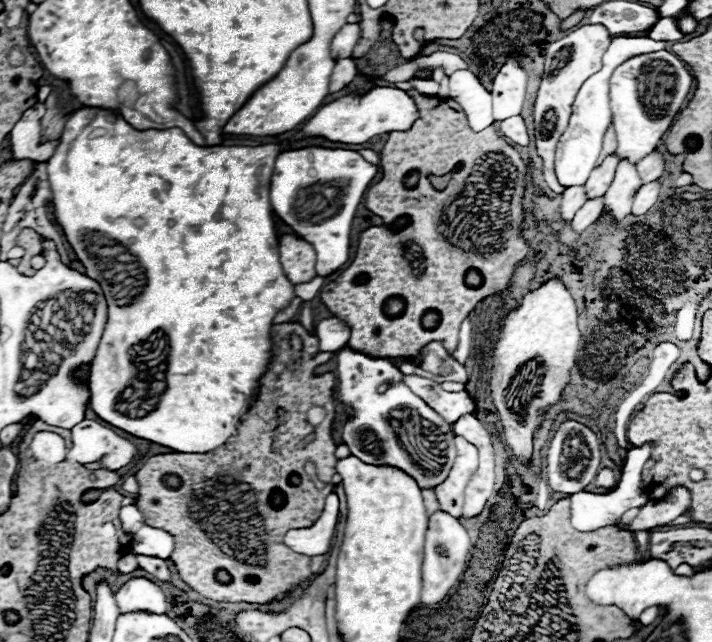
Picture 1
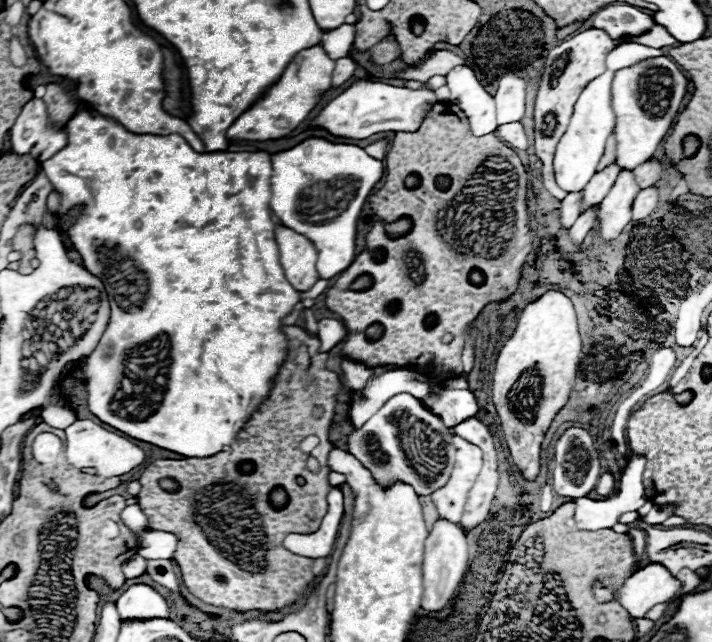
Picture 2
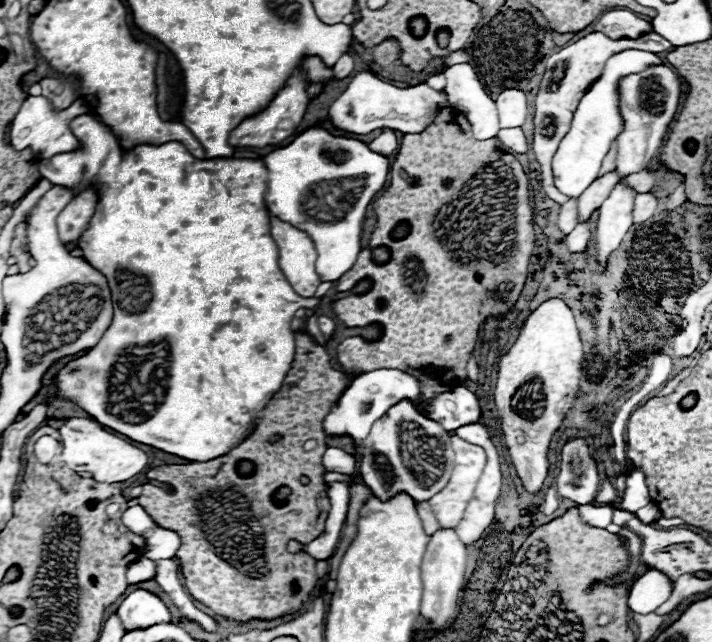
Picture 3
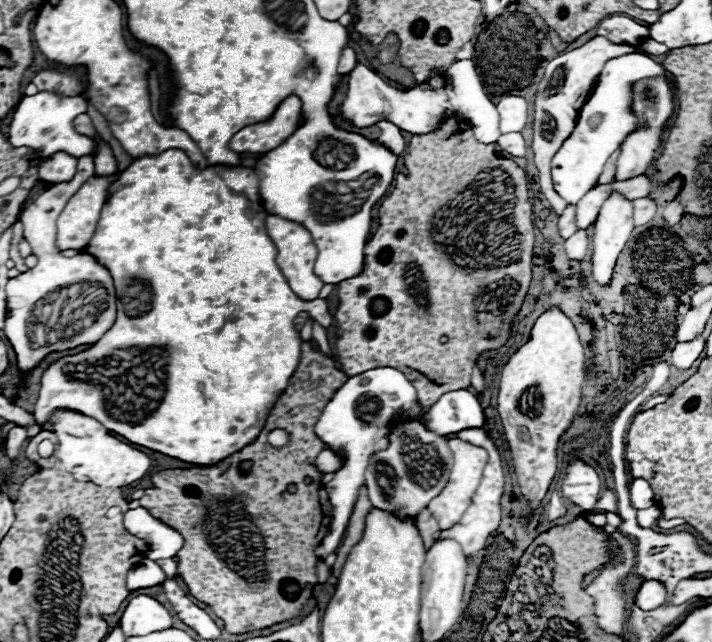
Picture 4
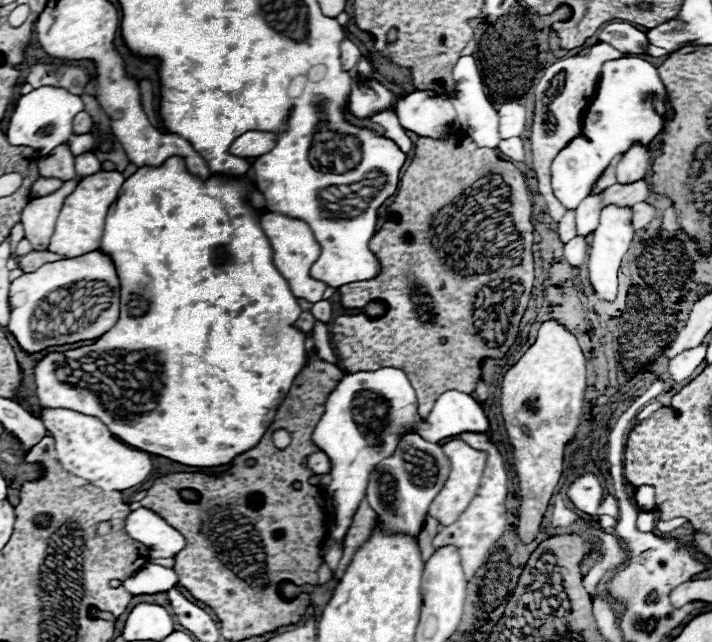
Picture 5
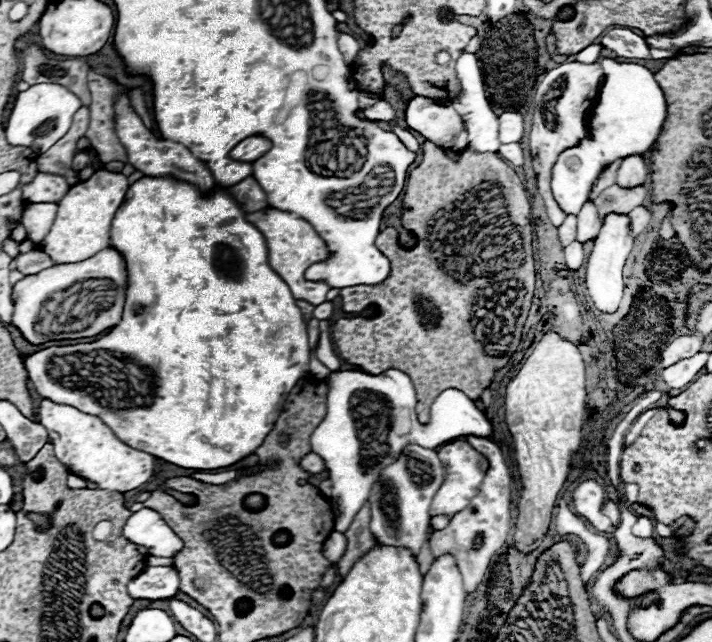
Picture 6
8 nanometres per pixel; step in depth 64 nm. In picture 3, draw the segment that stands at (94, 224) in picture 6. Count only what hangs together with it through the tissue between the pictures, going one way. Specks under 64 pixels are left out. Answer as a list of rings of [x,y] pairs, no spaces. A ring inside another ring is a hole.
[[[86,190],[80,196],[76,196],[56,218],[58,234],[62,244],[74,244],[78,242],[78,236],[90,222],[90,216],[94,214],[96,206],[96,190]]]

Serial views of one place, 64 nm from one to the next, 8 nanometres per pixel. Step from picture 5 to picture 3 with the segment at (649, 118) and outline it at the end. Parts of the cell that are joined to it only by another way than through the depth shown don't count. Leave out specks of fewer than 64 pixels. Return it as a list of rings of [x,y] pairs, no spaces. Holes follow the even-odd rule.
[[[624,50],[606,60],[602,76],[592,82],[592,88],[588,88],[588,92],[580,100],[572,118],[572,128],[560,142],[552,160],[554,182],[562,194],[566,194],[568,198],[578,198],[598,178],[598,170],[610,148],[610,142],[622,132],[622,118],[618,112],[618,78],[640,72],[650,64],[660,64],[660,60],[664,60],[660,58],[660,54],[646,50]]]

